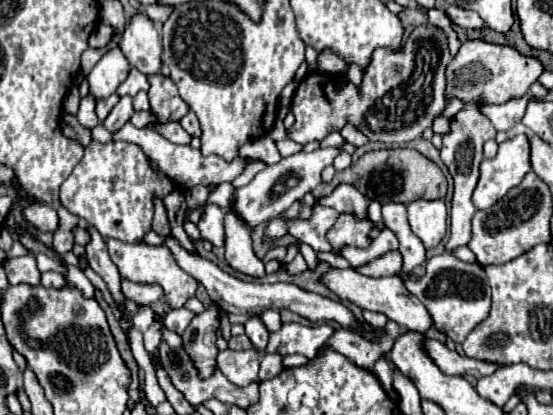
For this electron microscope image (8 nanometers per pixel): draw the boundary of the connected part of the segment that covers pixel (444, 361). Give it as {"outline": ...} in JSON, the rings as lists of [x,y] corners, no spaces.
{"outline":[[[425,339],[423,349],[429,355],[429,359],[445,373],[445,375],[475,375],[477,379],[493,373],[497,369],[495,363],[485,363],[469,357],[461,357],[455,351],[449,351],[447,345],[435,341],[435,339]]]}

